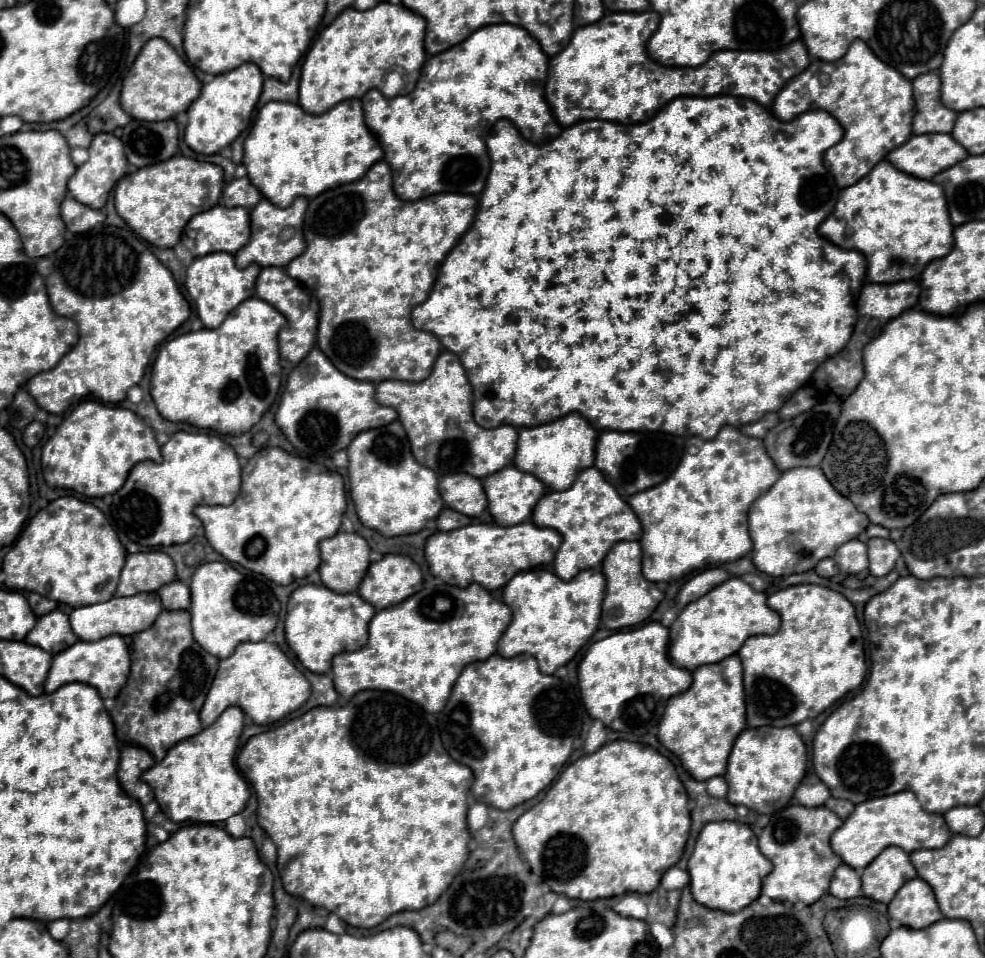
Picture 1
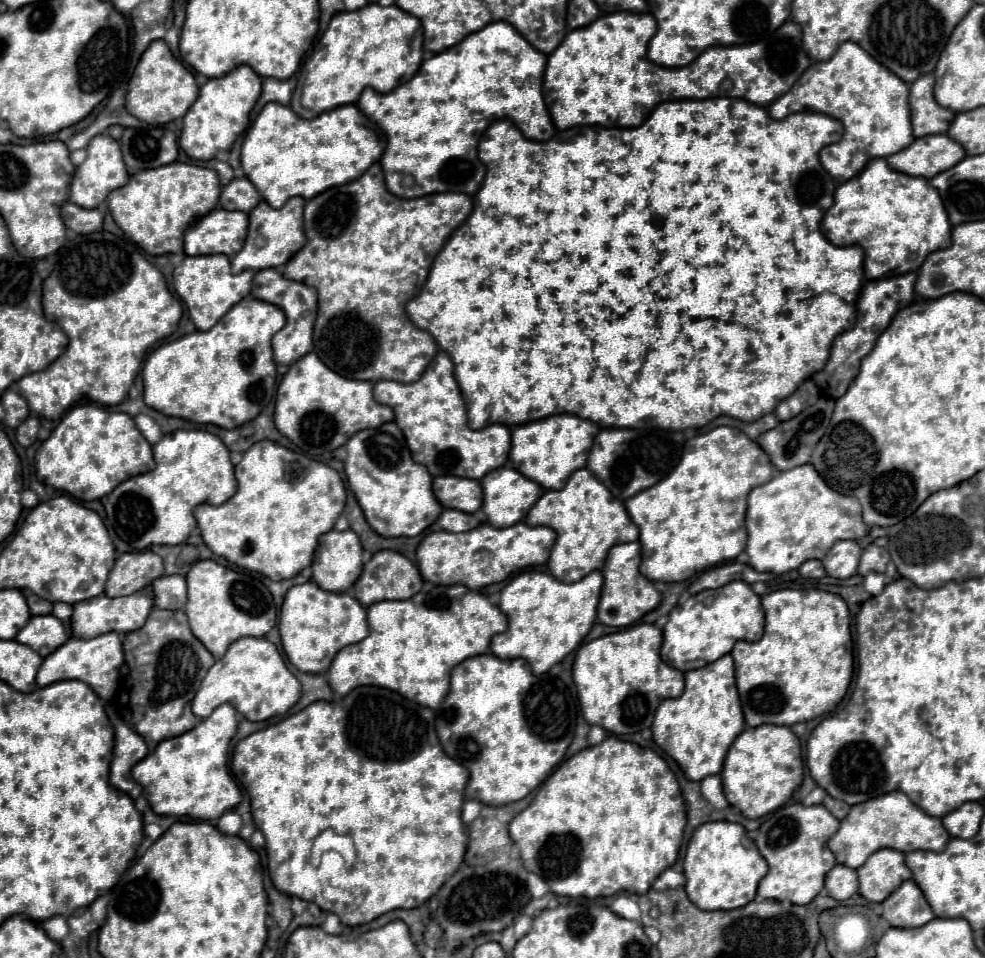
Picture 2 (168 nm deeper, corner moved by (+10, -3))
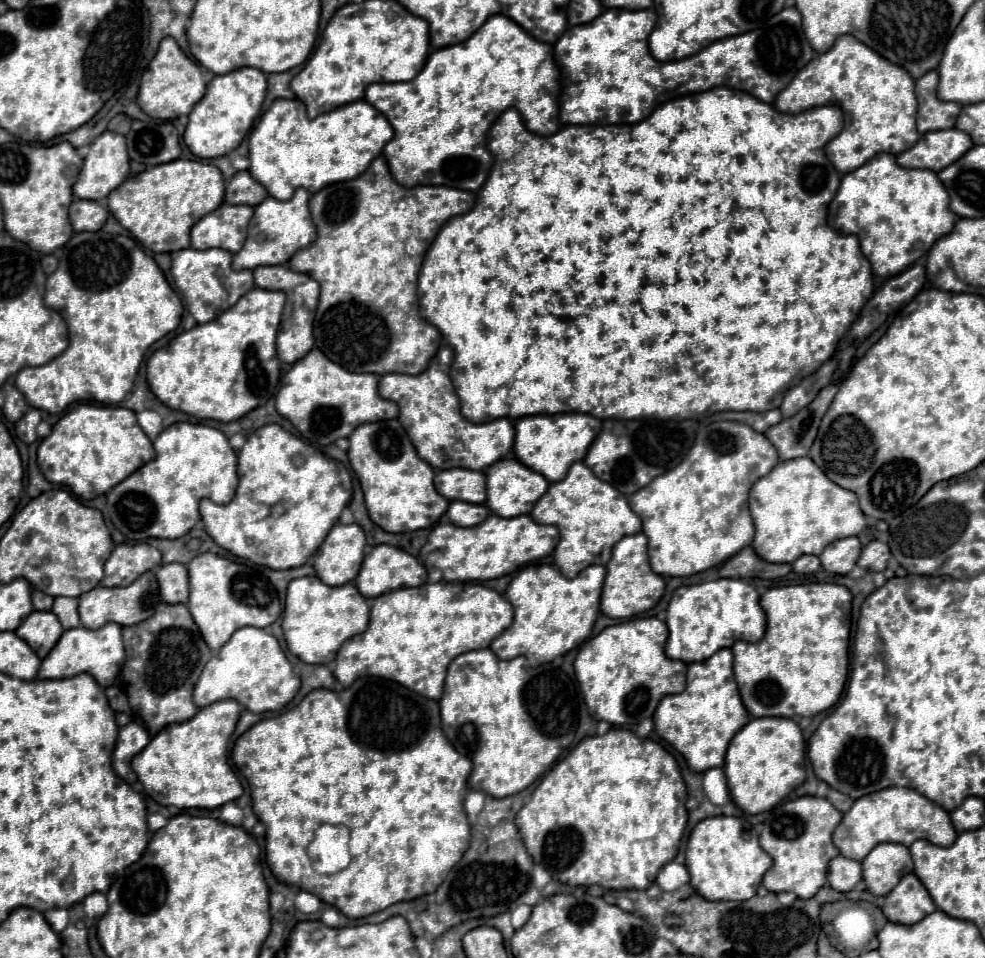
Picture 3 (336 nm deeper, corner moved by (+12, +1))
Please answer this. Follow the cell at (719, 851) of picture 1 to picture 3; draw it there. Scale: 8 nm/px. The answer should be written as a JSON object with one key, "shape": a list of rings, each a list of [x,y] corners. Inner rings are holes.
{"shape":[[[720,815],[704,819],[688,837],[686,869],[690,873],[690,885],[706,901],[746,901],[754,897],[770,863],[770,855],[758,845],[758,833],[740,817]]]}

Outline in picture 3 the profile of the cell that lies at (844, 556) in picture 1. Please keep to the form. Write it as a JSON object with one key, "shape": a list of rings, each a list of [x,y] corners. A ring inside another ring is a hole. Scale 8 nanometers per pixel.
{"shape":[[[844,537],[844,539],[838,539],[834,543],[830,543],[824,553],[820,555],[820,563],[826,571],[830,573],[840,573],[840,575],[846,575],[852,571],[852,567],[856,565],[858,561],[858,555],[860,555],[860,541],[858,537]]]}

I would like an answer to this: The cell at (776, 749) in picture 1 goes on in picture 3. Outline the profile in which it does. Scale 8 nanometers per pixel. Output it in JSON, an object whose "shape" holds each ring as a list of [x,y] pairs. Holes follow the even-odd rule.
{"shape":[[[760,717],[744,725],[730,741],[726,751],[724,773],[732,801],[750,815],[770,811],[792,789],[804,783],[804,737],[792,719]]]}

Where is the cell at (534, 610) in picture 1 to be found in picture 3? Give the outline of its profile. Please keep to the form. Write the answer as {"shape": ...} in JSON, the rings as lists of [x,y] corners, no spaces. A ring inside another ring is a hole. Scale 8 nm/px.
{"shape":[[[546,563],[520,569],[504,593],[514,607],[514,623],[492,641],[490,649],[500,659],[524,655],[536,667],[582,645],[590,637],[592,625],[598,617],[604,575],[606,569],[602,565],[590,565],[574,579],[566,579],[554,565]]]}

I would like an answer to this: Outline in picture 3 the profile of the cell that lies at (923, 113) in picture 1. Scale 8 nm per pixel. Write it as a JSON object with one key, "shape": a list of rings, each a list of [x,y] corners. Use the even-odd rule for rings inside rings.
{"shape":[[[928,71],[916,81],[916,99],[918,99],[918,133],[938,131],[938,129],[952,129],[962,109],[958,103],[946,103],[936,97],[938,73]]]}

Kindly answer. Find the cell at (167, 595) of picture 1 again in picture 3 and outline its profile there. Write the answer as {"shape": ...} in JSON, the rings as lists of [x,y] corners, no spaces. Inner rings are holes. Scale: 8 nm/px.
{"shape":[[[168,563],[156,571],[160,599],[164,603],[188,601],[188,569],[182,563]]]}

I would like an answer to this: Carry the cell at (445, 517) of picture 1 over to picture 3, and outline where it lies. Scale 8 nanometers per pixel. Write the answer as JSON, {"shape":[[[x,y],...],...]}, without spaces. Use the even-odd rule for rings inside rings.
{"shape":[[[450,501],[450,507],[446,511],[446,517],[458,527],[474,527],[482,523],[488,515],[490,509],[486,505],[472,505],[462,501]]]}

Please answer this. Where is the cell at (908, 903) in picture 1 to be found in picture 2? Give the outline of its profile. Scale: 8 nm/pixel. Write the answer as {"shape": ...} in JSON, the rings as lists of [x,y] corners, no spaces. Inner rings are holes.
{"shape":[[[910,879],[904,881],[884,903],[882,917],[892,927],[922,927],[928,921],[932,921],[936,915],[932,913],[924,893],[920,887]]]}

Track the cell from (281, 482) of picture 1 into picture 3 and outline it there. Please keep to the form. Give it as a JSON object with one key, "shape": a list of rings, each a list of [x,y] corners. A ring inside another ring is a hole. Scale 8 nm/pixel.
{"shape":[[[264,425],[248,437],[246,445],[242,447],[242,453],[238,453],[238,477],[240,485],[236,489],[236,497],[230,503],[218,505],[206,499],[200,501],[204,529],[222,549],[230,551],[232,555],[276,571],[304,565],[308,557],[320,547],[322,539],[328,535],[330,527],[334,527],[342,509],[352,497],[352,479],[348,469],[342,463],[306,445],[292,433],[284,431],[280,425]]]}

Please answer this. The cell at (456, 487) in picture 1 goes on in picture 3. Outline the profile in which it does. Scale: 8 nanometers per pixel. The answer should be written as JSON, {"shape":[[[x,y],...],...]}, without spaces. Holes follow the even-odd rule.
{"shape":[[[446,469],[436,473],[434,485],[438,493],[450,501],[466,501],[466,503],[484,503],[486,501],[486,477],[482,471],[470,469]]]}

